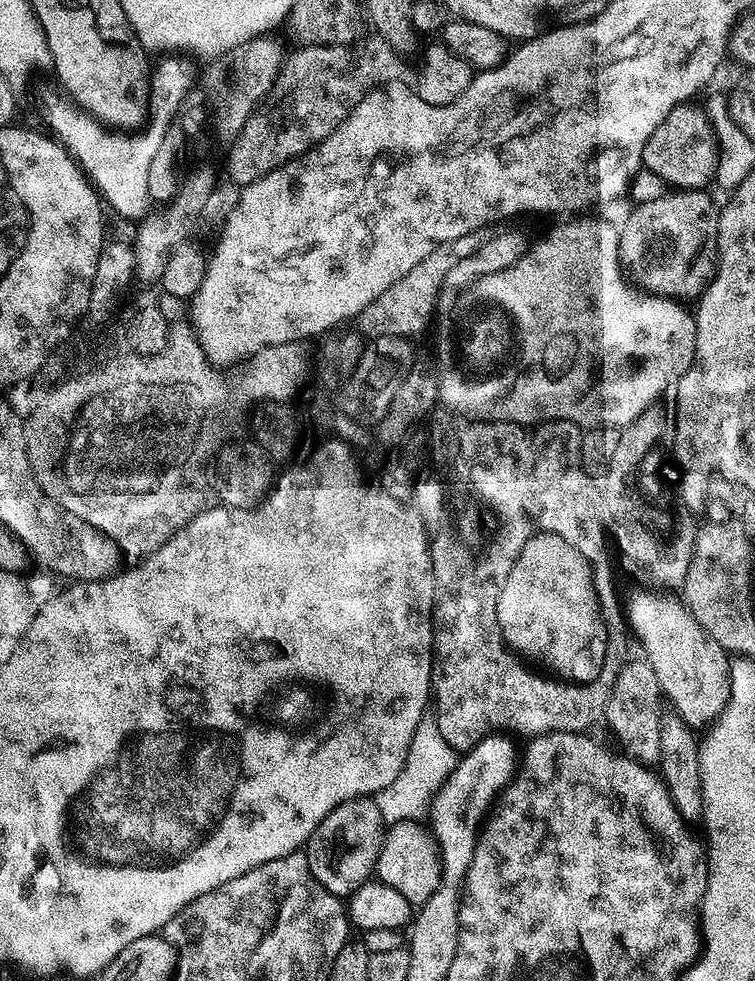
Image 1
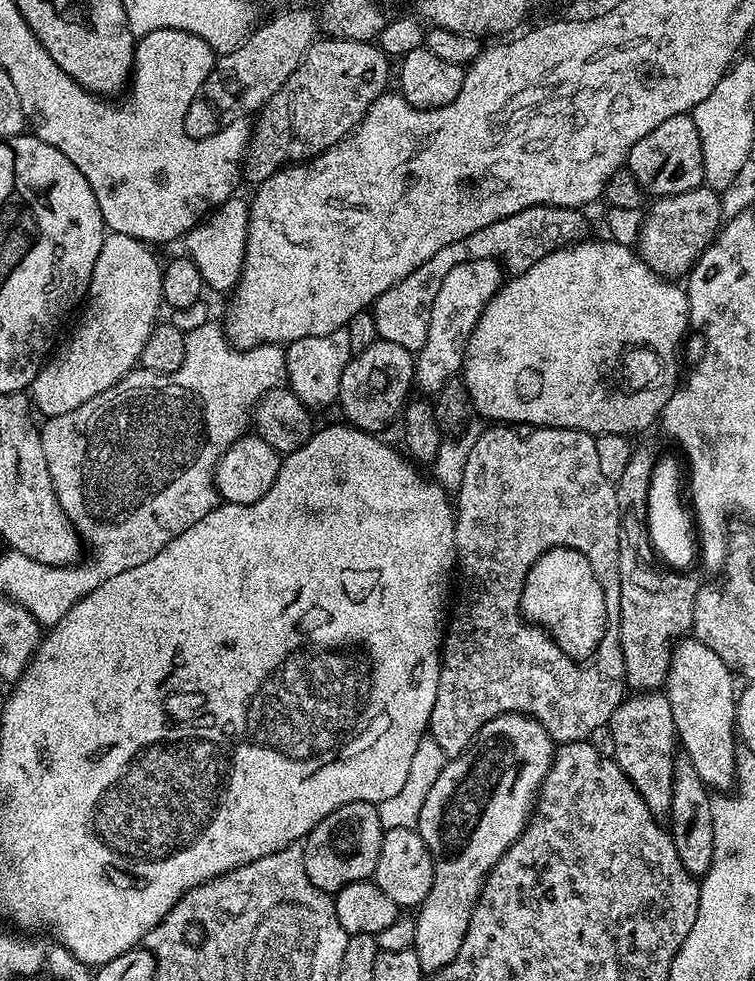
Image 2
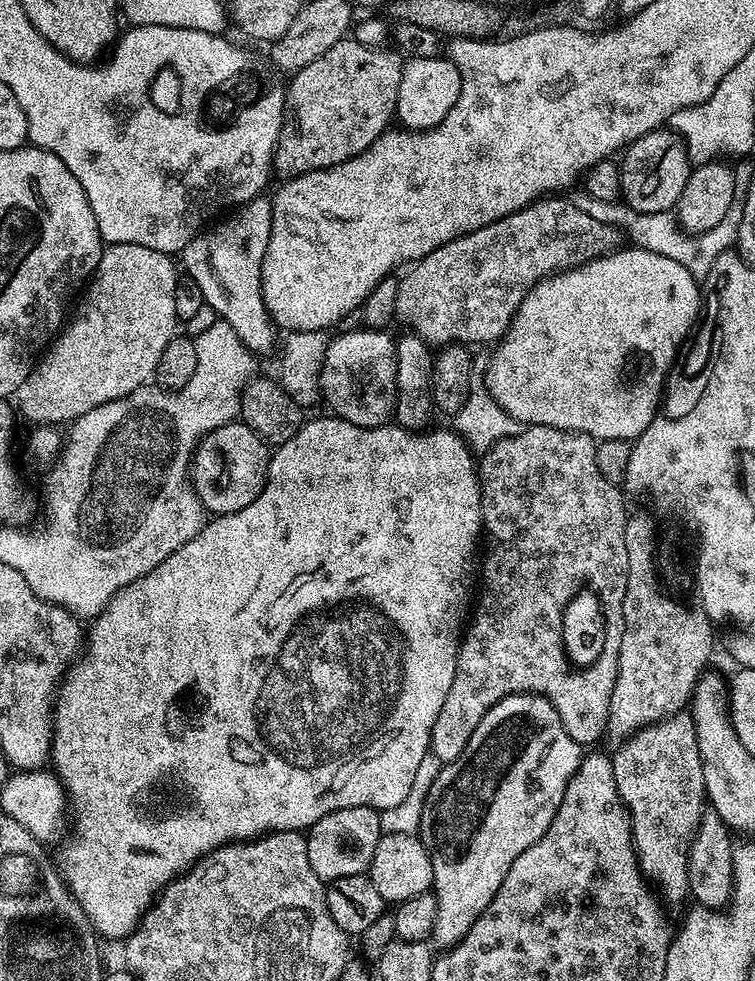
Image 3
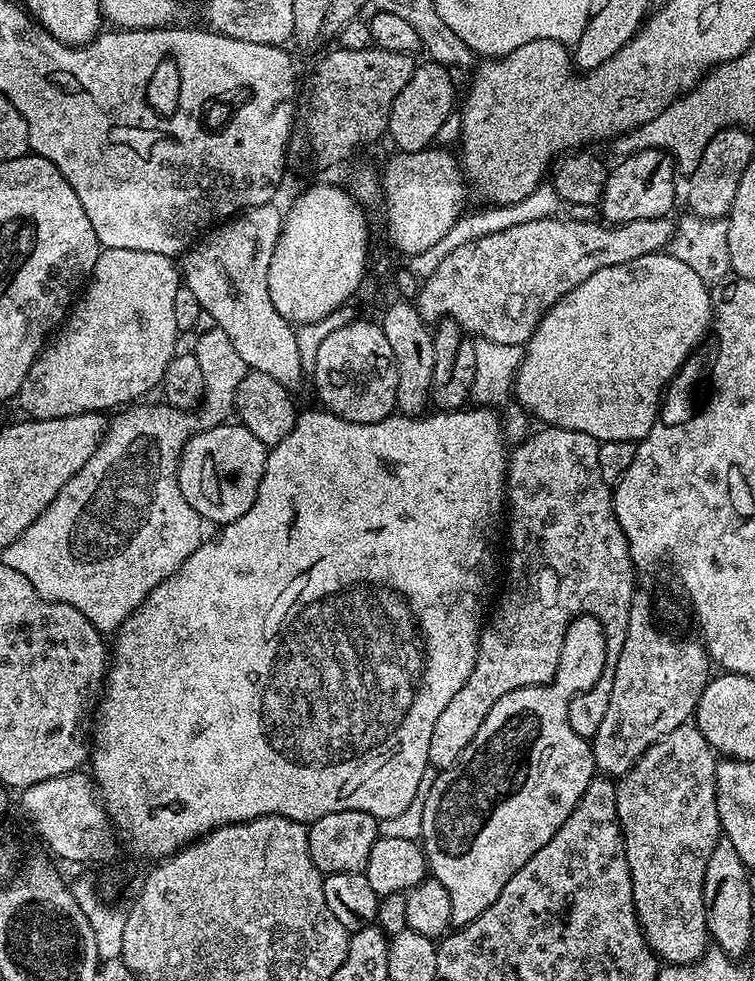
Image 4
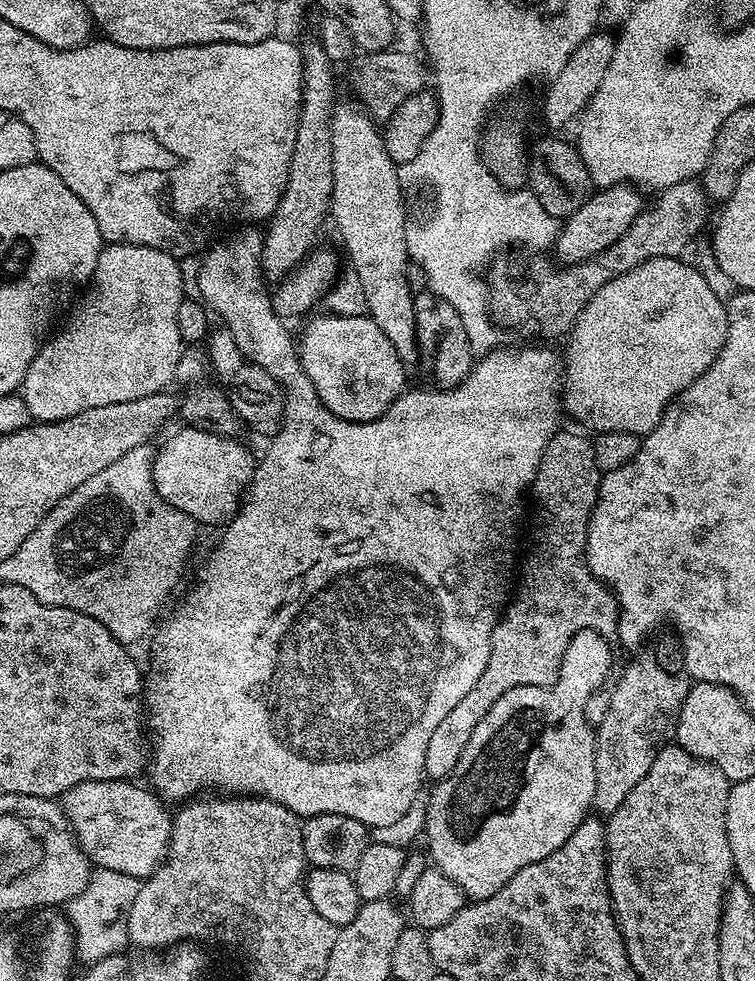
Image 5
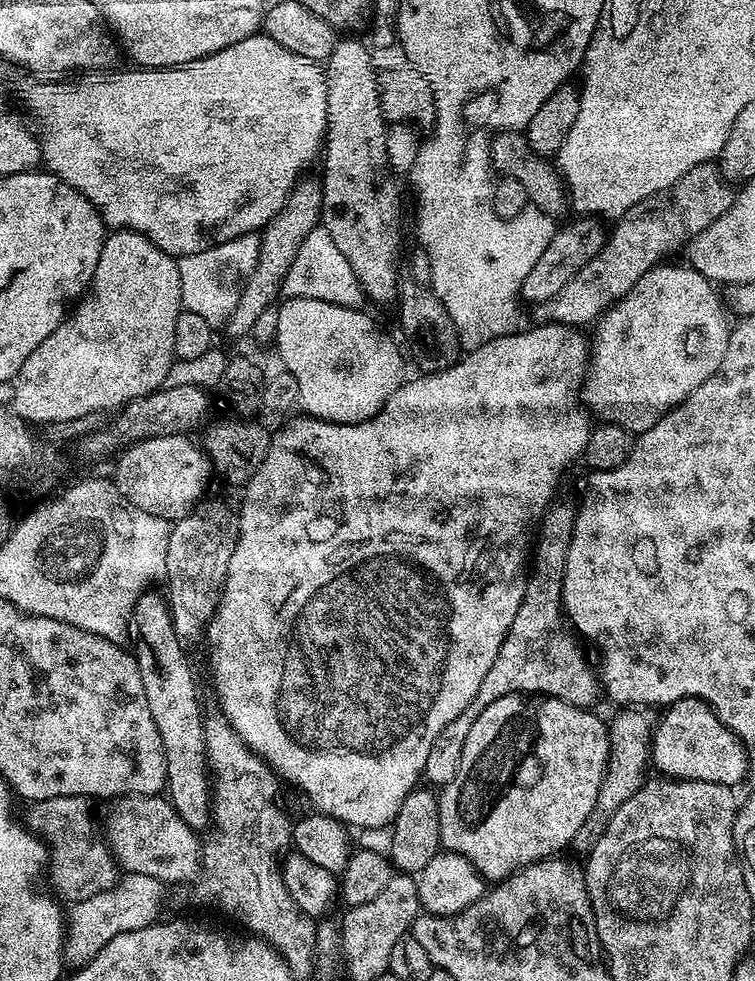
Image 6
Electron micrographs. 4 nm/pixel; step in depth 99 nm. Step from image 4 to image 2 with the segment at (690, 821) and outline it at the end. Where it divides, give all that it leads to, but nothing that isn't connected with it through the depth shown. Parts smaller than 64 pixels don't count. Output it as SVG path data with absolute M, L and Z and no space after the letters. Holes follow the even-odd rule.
M640 690L629 695L614 710L606 725L612 731L611 755L626 778L642 794L646 806L657 814L672 811L672 779L678 755L678 733L674 724L674 710L670 710L667 695L660 690Z

